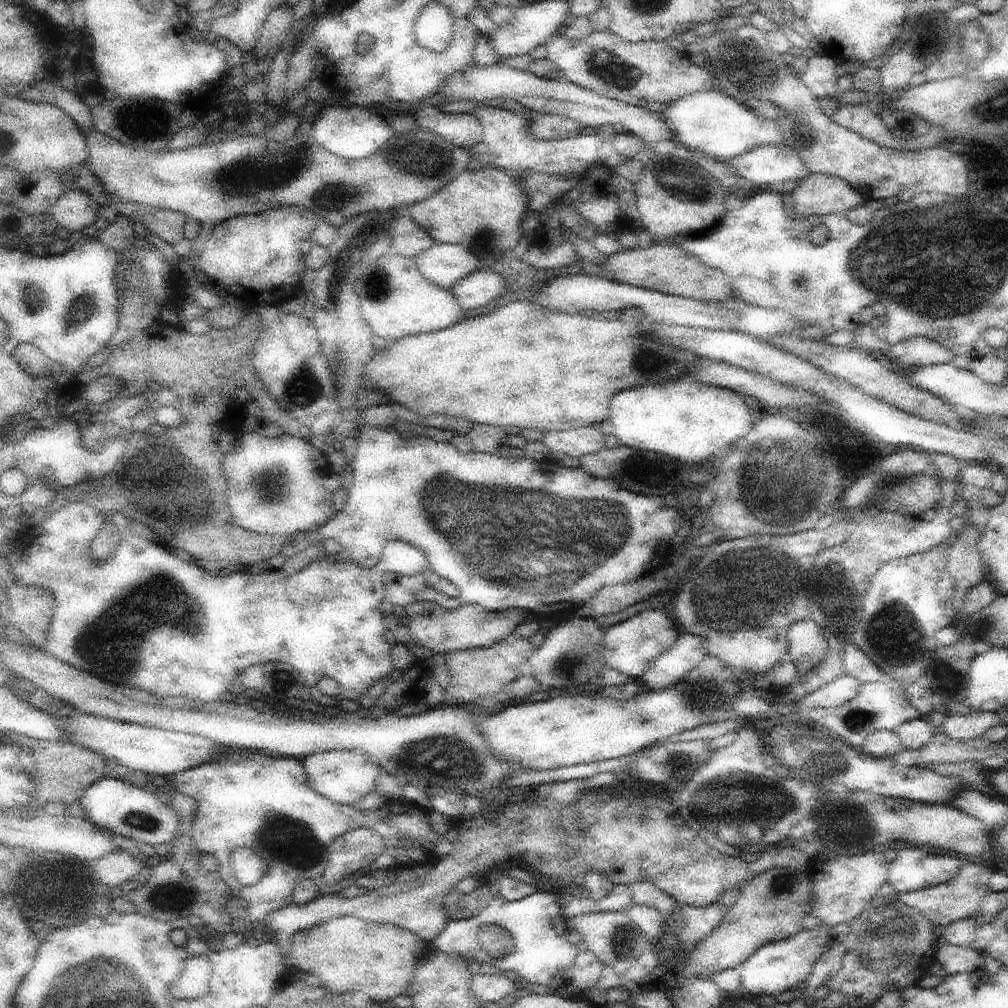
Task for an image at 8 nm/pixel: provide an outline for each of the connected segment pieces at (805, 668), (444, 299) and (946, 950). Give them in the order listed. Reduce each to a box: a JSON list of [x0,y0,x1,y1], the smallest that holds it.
[[788,620,829,679],[355,246,465,342],[936,943,985,975]]

